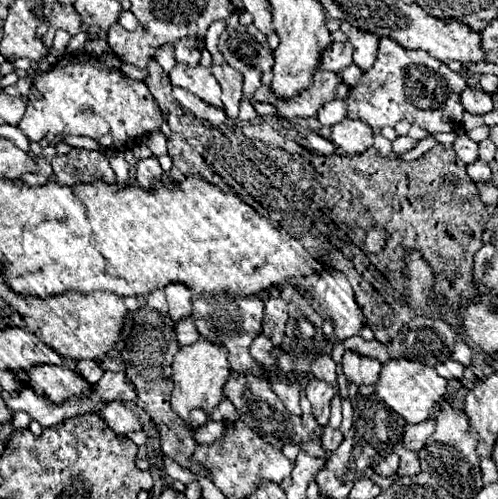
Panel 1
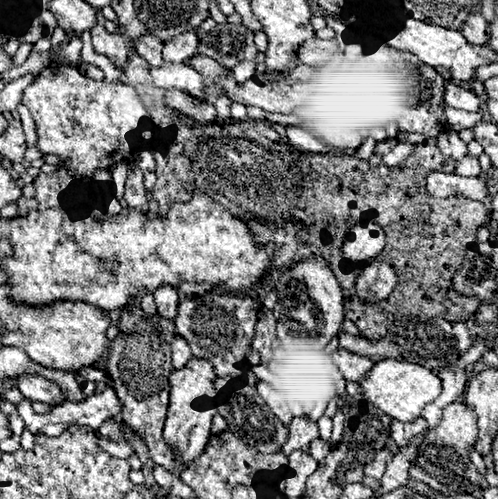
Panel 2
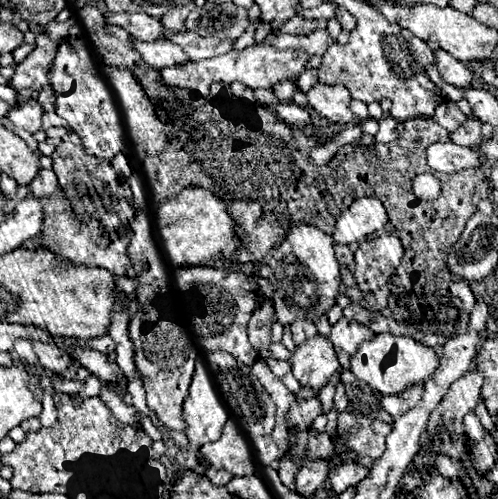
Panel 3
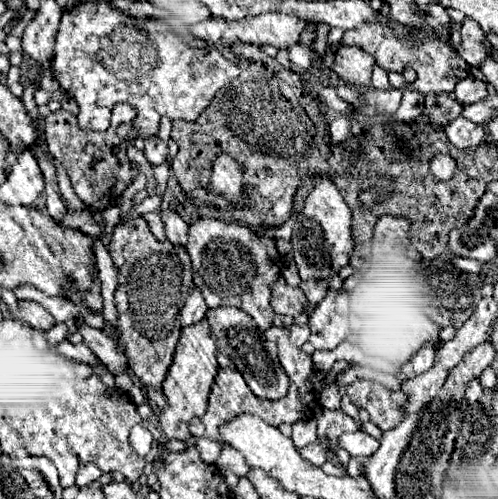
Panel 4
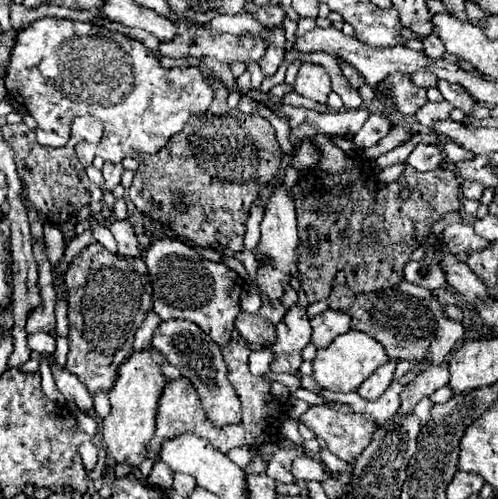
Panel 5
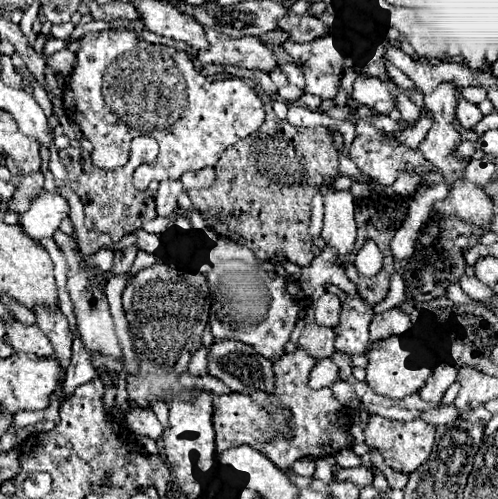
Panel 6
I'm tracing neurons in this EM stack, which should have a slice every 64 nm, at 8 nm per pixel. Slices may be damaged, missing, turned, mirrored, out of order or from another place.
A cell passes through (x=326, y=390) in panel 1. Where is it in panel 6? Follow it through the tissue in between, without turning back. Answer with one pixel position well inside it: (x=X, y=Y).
(x=352, y=336)

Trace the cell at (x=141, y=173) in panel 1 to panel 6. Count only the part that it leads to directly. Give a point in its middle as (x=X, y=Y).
(x=168, y=199)

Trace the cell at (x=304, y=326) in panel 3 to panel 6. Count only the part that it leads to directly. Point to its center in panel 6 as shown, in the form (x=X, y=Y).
(x=327, y=311)

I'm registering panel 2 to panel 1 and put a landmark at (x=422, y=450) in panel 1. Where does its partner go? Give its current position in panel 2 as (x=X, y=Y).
(x=418, y=452)

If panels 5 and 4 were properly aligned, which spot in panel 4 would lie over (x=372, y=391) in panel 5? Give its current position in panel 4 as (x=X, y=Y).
(x=416, y=361)

